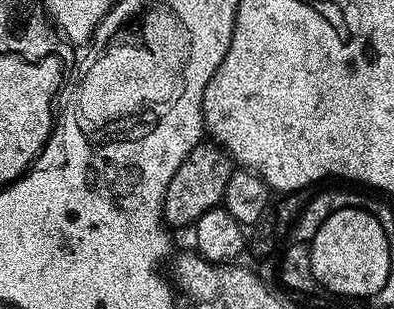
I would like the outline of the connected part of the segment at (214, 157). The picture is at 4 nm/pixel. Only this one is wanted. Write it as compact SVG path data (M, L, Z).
M203 140L180 163L176 175L172 175L172 183L168 183L164 203L162 204L163 222L171 230L192 227L208 211L219 208L222 204L224 187L228 187L228 179L234 174L236 165L229 153L213 140Z

